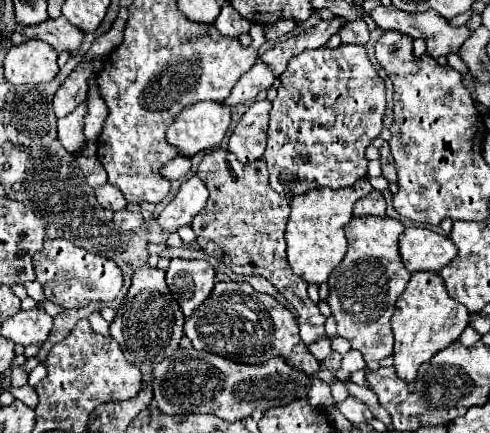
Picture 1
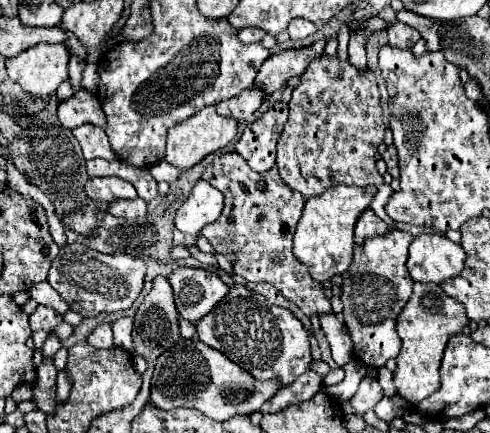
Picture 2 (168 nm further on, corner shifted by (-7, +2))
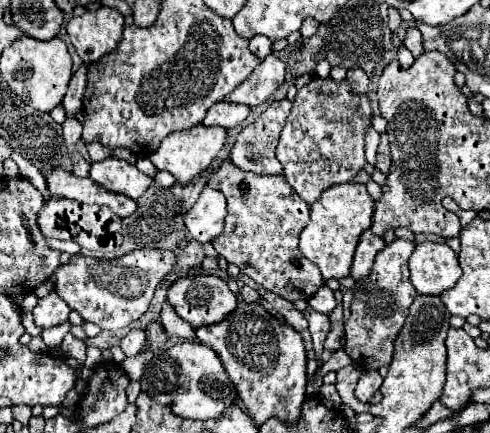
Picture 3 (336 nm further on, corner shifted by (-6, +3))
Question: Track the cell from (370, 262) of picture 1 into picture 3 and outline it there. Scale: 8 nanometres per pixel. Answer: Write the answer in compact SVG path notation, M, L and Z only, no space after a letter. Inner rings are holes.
M395 238L377 252L375 264L363 280L355 282L355 296L351 302L351 318L345 324L345 352L361 370L379 370L393 358L393 340L405 324L409 306L415 298L415 288L409 280L407 262L415 244L411 240Z

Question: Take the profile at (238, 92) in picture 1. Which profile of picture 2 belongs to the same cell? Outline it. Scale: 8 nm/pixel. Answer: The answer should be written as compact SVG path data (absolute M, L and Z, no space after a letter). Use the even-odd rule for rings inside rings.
M256 87L246 89L244 93L240 93L240 97L232 97L228 101L222 101L216 105L216 113L222 117L232 117L236 121L242 121L246 117L250 117L252 113L256 113L262 105L262 93Z

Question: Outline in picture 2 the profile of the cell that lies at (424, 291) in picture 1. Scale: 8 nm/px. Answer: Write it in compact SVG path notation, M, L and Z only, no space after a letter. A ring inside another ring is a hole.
M414 285L414 293L406 307L398 317L398 335L402 337L402 347L396 357L394 385L396 393L412 405L430 397L440 389L440 363L442 353L452 337L452 333L460 333L468 325L468 317L464 317L464 309L456 305L440 285Z

